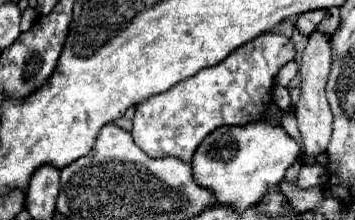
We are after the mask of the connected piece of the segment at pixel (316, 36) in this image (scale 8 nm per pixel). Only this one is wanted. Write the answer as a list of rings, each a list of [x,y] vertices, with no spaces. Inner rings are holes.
[[[315,30],[311,36],[309,36],[309,42],[307,42],[307,48],[301,56],[301,96],[299,96],[299,102],[297,102],[297,126],[299,126],[299,132],[301,132],[301,138],[305,142],[305,148],[311,156],[317,156],[321,152],[325,152],[325,146],[331,138],[331,110],[329,110],[329,102],[325,98],[325,84],[327,84],[327,76],[329,76],[329,70],[331,70],[331,34],[325,34],[325,32],[319,32]]]

